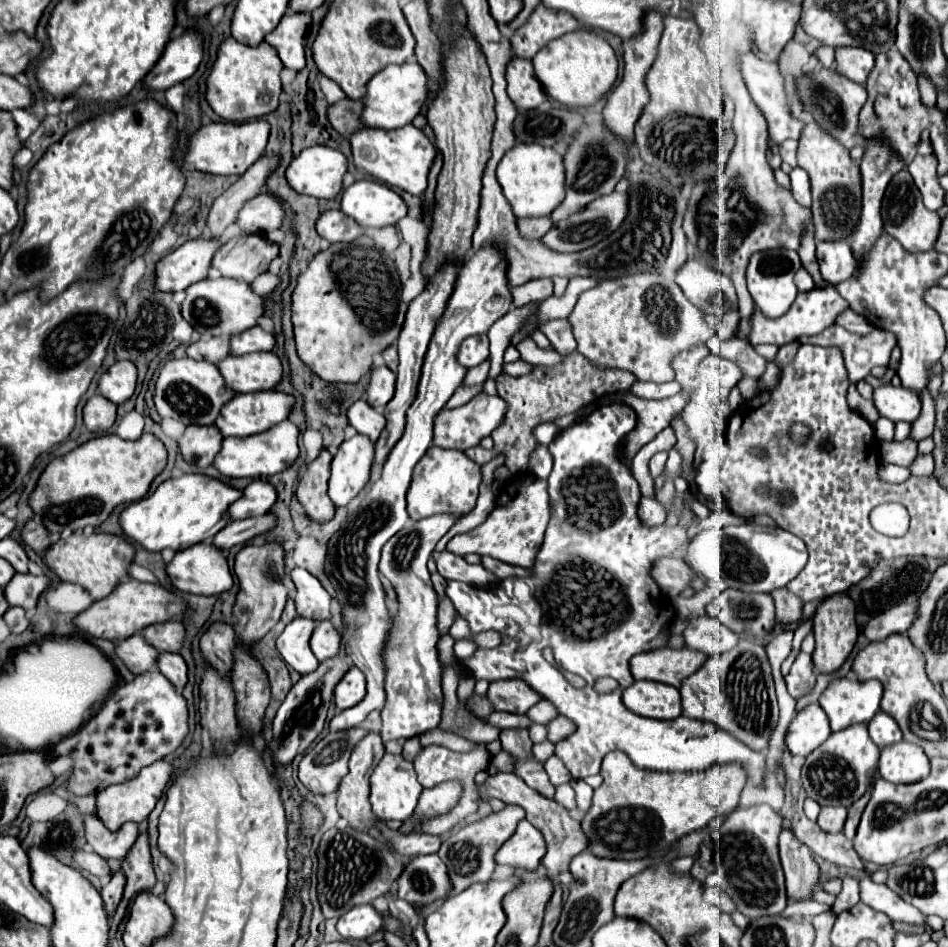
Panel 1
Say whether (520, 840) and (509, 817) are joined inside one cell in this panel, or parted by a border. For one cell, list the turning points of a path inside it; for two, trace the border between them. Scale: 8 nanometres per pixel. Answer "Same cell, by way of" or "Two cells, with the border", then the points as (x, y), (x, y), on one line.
Two cells, with the border (497, 865), (494, 860), (496, 852), (514, 834), (517, 825), (525, 819)

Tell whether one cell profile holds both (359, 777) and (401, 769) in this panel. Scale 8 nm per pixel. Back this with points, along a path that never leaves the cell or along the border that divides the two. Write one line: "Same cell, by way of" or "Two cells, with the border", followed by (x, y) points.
Two cells, with the border (379, 820), (375, 817), (374, 812), (372, 812), (369, 801), (371, 792), (370, 776), (386, 752)

